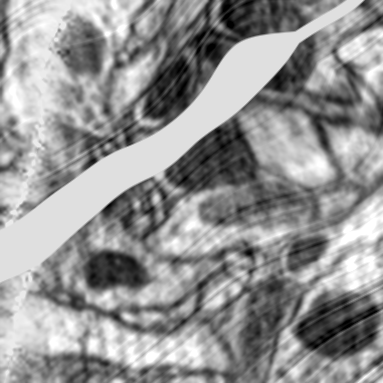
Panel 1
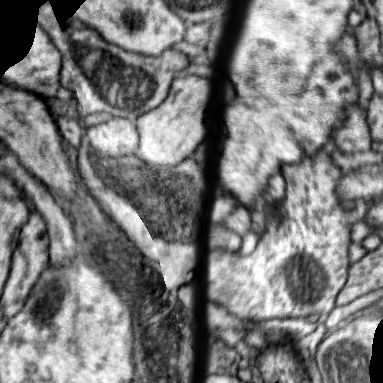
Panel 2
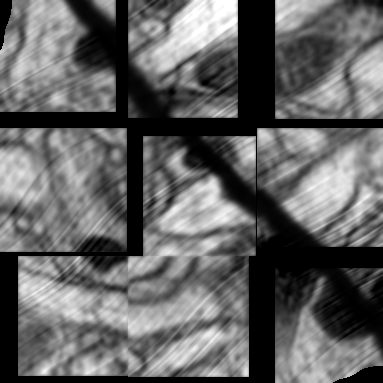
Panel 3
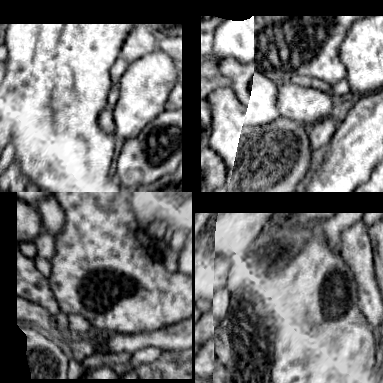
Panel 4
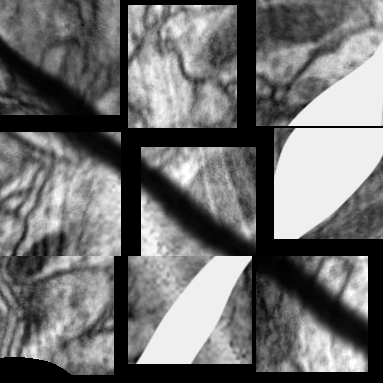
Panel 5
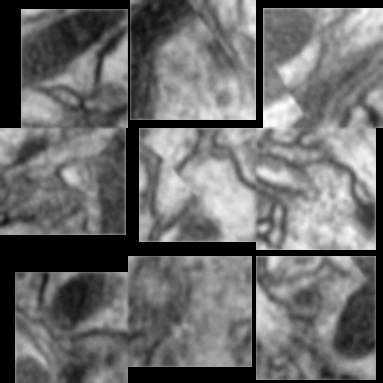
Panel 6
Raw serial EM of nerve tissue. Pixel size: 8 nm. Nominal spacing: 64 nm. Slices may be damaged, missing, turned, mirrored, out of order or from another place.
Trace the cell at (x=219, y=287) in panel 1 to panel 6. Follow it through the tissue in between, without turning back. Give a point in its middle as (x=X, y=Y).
(x=76, y=176)

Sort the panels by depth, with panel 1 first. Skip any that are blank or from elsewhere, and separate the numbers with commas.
1, 3, 4, 2, 6, 5

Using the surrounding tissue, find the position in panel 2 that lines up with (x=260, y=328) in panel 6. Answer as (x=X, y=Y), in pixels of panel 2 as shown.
(x=250, y=190)

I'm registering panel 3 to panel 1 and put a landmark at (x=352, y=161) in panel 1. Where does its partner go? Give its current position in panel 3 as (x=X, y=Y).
(x=292, y=139)

